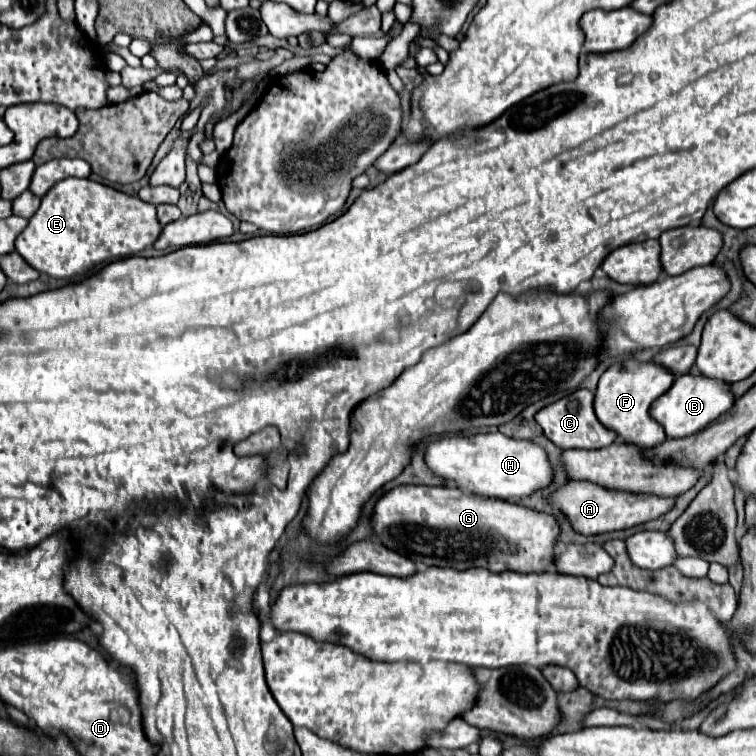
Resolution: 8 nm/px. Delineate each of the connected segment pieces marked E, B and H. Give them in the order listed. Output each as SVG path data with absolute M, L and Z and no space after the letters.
M65 178L41 198L39 210L17 236L15 250L37 272L45 272L51 278L73 278L85 274L95 264L141 252L159 234L161 224L157 222L153 204L89 178Z
M683 374L673 382L673 386L669 388L667 394L659 396L651 404L651 416L653 416L653 420L657 420L663 426L663 430L669 438L691 436L695 432L703 430L709 422L717 420L721 414L725 414L735 404L733 394L725 386L729 386L729 384L721 384L721 380L709 380L705 376Z
M447 434L429 440L425 464L445 480L445 486L493 500L517 500L545 488L551 482L551 466L541 446L529 440L513 440L503 434Z

